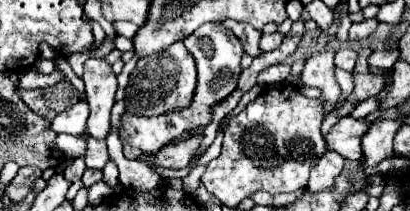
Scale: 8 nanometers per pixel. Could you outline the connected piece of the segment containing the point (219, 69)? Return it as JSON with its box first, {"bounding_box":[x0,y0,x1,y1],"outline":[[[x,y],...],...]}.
{"bounding_box":[117,22,243,160],"outline":[[[207,22],[199,26],[191,36],[185,40],[185,48],[193,54],[195,64],[197,64],[197,88],[193,94],[193,100],[189,108],[173,110],[173,112],[163,112],[161,116],[135,116],[135,114],[121,114],[121,132],[117,132],[119,140],[123,142],[123,154],[129,160],[137,160],[143,152],[155,154],[159,148],[169,144],[171,140],[183,136],[183,134],[199,134],[197,128],[205,128],[211,124],[211,108],[219,102],[223,102],[235,88],[237,80],[241,74],[241,56],[243,48],[241,42],[219,22]]]}

